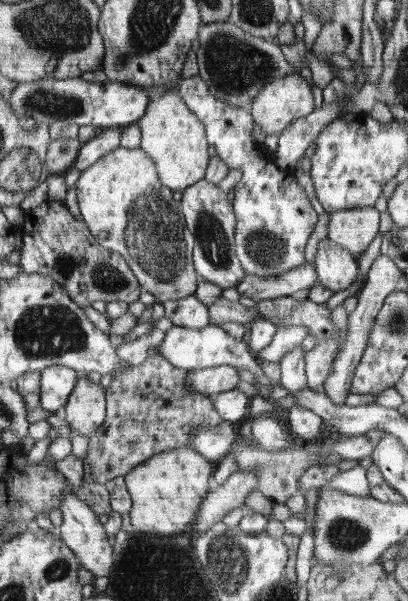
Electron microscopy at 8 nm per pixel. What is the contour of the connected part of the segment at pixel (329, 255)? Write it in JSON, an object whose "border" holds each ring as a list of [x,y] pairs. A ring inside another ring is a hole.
{"border":[[[329,238],[319,242],[314,265],[319,283],[335,293],[347,290],[357,278],[357,257]]]}

